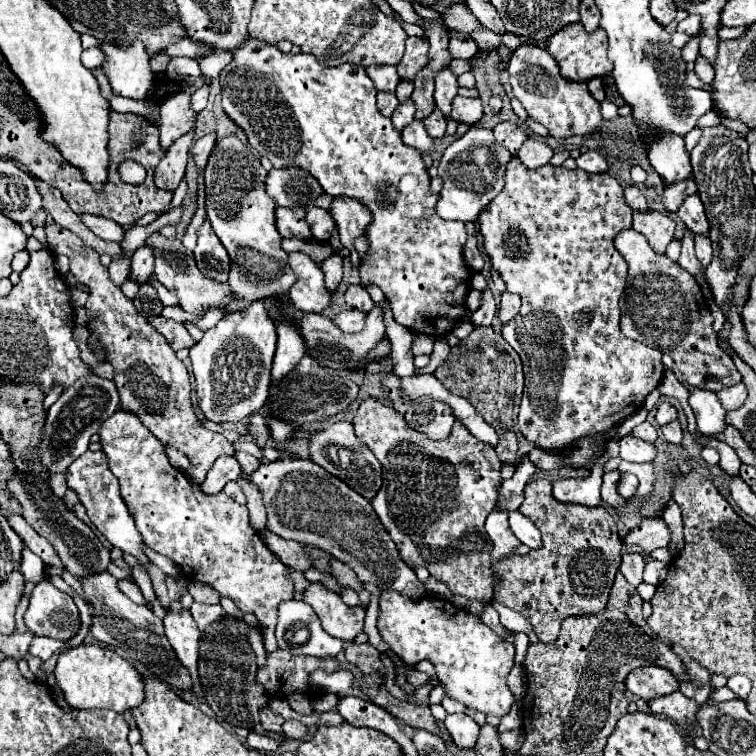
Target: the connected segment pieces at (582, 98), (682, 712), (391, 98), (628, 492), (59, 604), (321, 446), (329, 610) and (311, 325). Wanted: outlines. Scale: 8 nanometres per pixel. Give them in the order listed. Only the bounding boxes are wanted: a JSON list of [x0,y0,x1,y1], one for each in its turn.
[[510,45,600,137],[648,691,700,739],[378,93,398,117],[618,477,638,499],[24,579,80,641],[308,421,382,501],[304,583,364,641],[288,305,386,371]]

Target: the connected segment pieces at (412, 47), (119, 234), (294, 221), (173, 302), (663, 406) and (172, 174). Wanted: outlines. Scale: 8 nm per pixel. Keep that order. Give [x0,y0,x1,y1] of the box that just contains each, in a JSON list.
[[398,37,428,79],[80,213,124,241],[276,207,312,239],[150,279,180,307],[656,403,678,427],[154,133,194,191]]

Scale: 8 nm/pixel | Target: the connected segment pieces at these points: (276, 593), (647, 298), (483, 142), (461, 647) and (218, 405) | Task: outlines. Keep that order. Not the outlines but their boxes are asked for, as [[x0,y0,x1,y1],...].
[[98,409,294,653],[614,229,742,393],[436,127,512,221],[378,591,514,717],[190,301,276,423]]

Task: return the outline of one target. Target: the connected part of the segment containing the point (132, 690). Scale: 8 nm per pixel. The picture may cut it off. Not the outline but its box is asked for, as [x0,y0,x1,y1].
[54,645,144,713]

